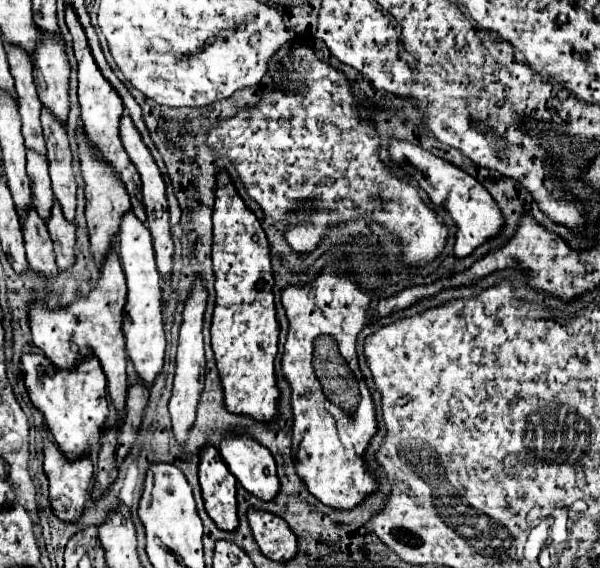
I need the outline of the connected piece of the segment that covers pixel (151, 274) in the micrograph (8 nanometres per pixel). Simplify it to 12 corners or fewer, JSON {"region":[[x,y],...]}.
{"region":[[132,210],[118,254],[128,282],[126,352],[144,384],[164,362],[152,238]]}

